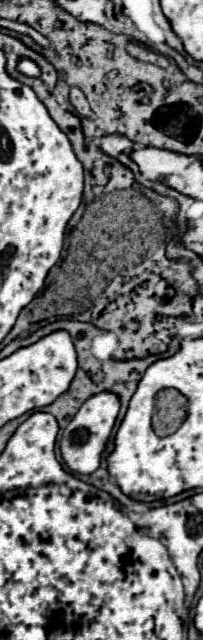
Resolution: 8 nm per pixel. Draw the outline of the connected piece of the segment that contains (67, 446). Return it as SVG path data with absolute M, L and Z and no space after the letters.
M110 391L96 393L84 401L84 405L74 415L70 425L64 429L62 439L60 439L60 453L72 471L94 473L100 467L100 459L102 459L102 453L110 439L118 411L120 411L120 399L116 393L110 393Z

